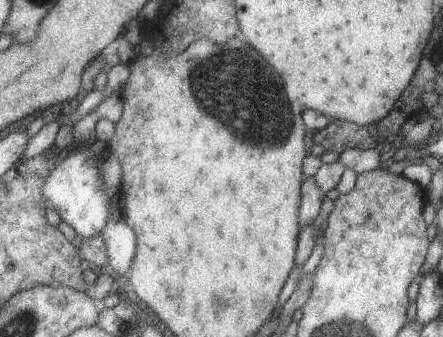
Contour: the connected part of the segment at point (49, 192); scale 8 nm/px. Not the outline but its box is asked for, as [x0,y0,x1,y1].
[42,142,111,239]

